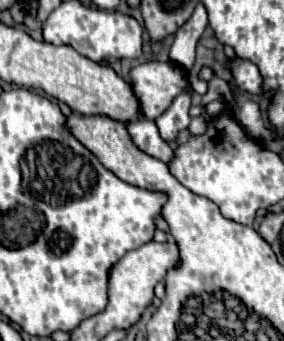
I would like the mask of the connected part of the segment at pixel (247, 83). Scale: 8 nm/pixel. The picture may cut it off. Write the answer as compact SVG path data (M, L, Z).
M232 59L228 67L232 71L232 77L236 79L236 85L242 91L250 91L252 95L262 95L262 75L254 63L244 59Z

